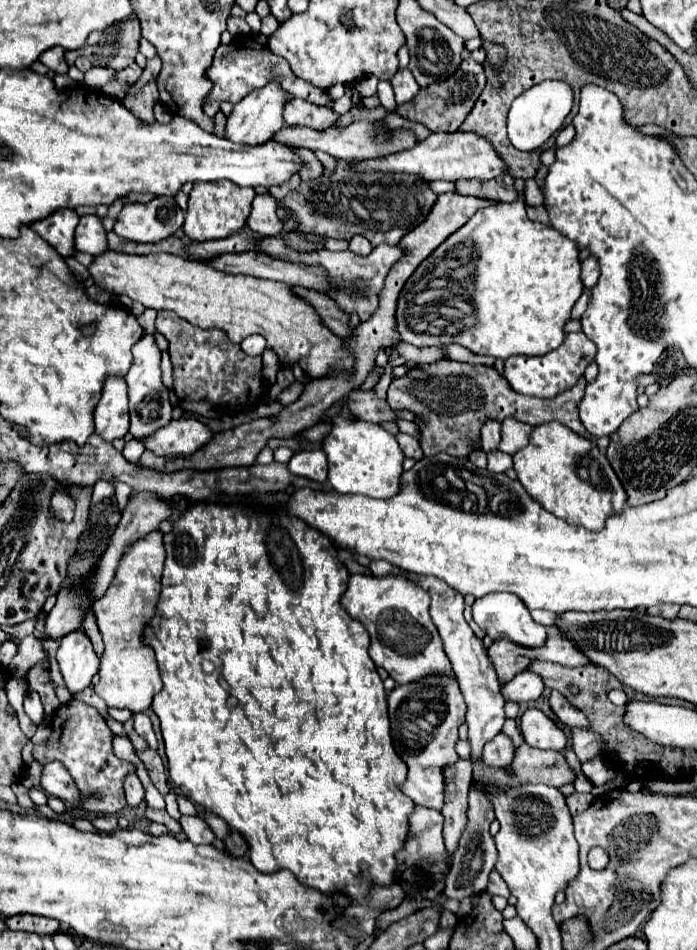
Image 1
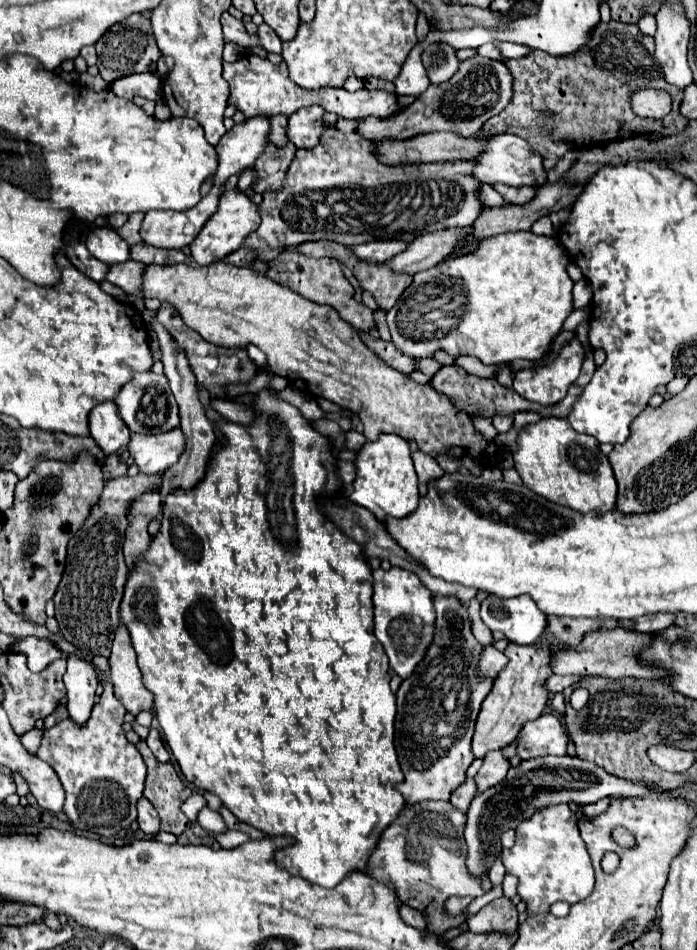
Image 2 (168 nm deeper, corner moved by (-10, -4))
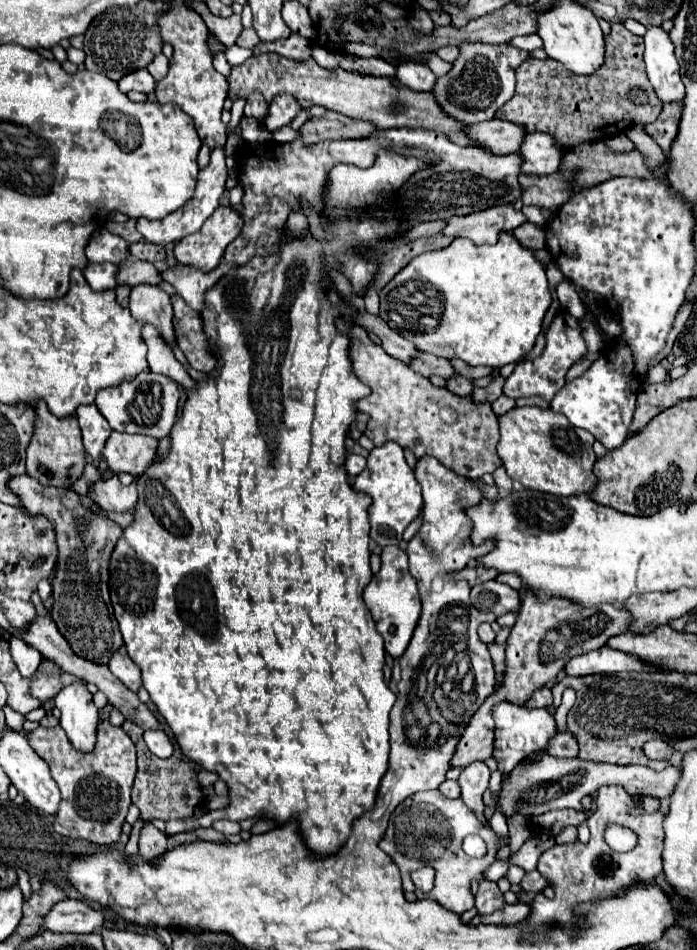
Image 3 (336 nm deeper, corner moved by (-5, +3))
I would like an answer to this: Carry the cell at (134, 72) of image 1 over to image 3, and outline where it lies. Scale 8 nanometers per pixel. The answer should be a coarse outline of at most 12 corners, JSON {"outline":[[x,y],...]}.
{"outline":[[136,69],[118,81],[122,93],[154,91],[148,69]]}

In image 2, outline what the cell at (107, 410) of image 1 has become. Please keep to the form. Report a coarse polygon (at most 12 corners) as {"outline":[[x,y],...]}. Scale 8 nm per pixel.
{"outline":[[115,402],[91,410],[89,434],[105,456],[131,436]]}

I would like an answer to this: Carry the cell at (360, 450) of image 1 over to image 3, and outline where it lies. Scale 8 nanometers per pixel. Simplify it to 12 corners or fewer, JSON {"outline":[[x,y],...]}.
{"outline":[[374,447],[354,491],[370,495],[370,537],[398,545],[422,509],[404,449]]}

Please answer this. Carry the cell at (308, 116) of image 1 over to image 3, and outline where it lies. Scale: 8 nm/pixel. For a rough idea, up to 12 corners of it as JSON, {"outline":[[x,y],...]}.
{"outline":[[278,95],[264,125],[276,131],[302,111],[290,95]]}

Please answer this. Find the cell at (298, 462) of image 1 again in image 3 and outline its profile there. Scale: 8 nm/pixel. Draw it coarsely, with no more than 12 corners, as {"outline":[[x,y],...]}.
{"outline":[[346,455],[346,471],[356,477],[366,467],[362,455]]}

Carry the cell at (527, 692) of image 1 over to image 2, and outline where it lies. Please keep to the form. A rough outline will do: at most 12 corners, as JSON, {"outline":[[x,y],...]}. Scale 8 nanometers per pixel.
{"outline":[[551,676],[547,680],[549,692],[561,692],[575,686],[583,676]]}

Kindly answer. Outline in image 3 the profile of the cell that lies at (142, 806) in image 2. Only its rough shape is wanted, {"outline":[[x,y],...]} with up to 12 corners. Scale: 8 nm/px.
{"outline":[[150,821],[140,829],[140,855],[154,861],[168,849],[166,835]]}

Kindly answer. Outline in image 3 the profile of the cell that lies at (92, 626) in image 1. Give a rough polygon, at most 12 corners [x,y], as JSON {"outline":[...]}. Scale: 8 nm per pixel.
{"outline":[[100,709],[96,747],[24,733],[62,791],[54,829],[112,845],[136,773],[130,737]]}

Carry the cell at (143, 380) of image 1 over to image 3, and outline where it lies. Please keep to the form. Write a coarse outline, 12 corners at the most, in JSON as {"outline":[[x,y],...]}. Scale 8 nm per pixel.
{"outline":[[148,371],[94,403],[114,431],[162,439],[178,385]]}

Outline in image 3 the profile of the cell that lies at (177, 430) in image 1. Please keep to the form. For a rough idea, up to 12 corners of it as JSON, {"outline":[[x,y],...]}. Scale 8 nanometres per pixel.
{"outline":[[112,431],[102,451],[114,473],[142,475],[156,437]]}

